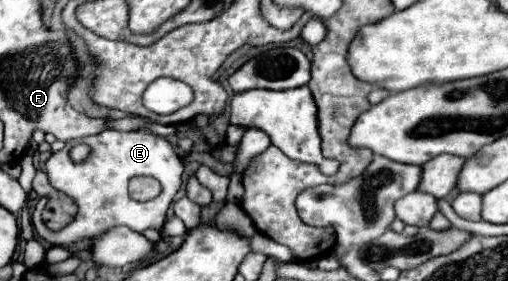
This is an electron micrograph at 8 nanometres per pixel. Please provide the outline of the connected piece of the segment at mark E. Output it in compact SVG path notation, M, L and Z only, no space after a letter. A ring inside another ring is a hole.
M108 129L104 133L84 137L82 141L68 141L62 151L52 153L50 159L46 161L46 175L48 175L50 185L56 191L74 199L74 203L78 205L78 213L76 213L74 221L70 225L66 225L64 229L50 231L48 227L44 227L44 221L40 217L44 205L48 203L48 197L42 197L32 215L34 229L50 245L70 245L70 243L76 243L82 239L94 239L118 225L126 225L138 233L142 233L148 227L162 229L162 225L166 221L166 211L168 211L176 191L180 189L182 171L184 171L182 161L174 153L172 145L164 137L158 137L148 131ZM76 143L86 143L90 147L90 155L80 163L74 163L70 157L70 149ZM142 175L154 177L162 183L162 193L156 199L150 199L144 203L134 201L128 195L128 181L132 177L142 177Z

